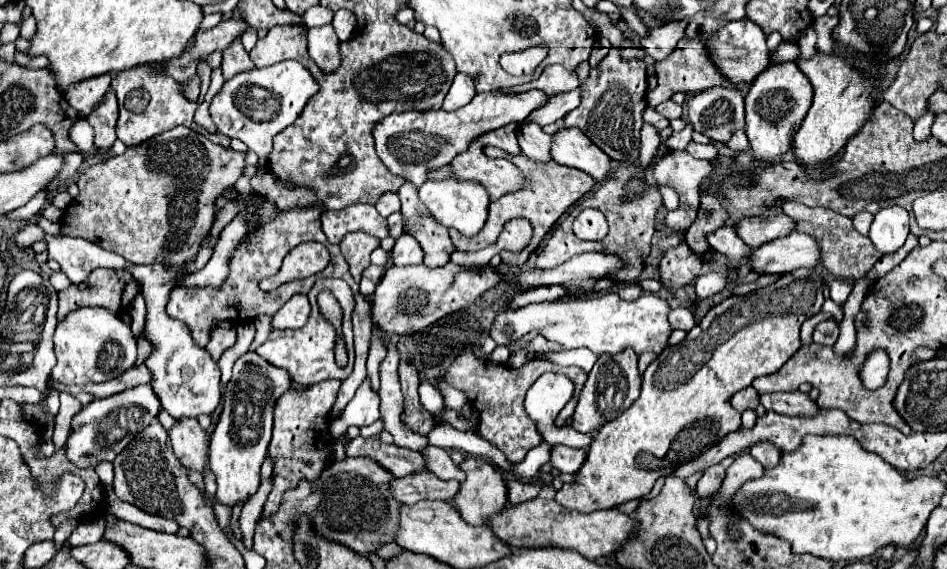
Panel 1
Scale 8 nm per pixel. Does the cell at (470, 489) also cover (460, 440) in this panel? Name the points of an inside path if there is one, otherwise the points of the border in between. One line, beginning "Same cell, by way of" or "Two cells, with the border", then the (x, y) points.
Two cells, with the border (467, 456), (487, 458), (489, 462), (492, 462), (501, 471)

